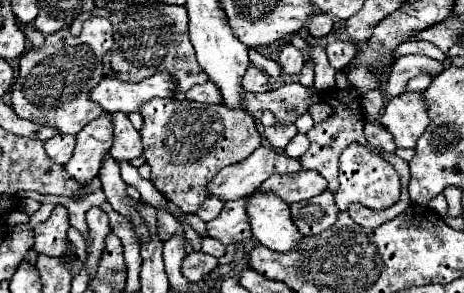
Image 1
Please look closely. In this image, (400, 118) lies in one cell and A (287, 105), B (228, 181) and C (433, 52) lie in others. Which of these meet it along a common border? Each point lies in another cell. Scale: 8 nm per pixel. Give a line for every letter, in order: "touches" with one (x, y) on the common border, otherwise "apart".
A: apart
B: apart
C: apart

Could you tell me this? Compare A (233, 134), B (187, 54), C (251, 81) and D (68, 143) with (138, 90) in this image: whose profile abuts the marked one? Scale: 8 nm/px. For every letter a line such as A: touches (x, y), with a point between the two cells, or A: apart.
A: touches (152, 98)
B: touches (146, 78)
C: apart
D: apart

